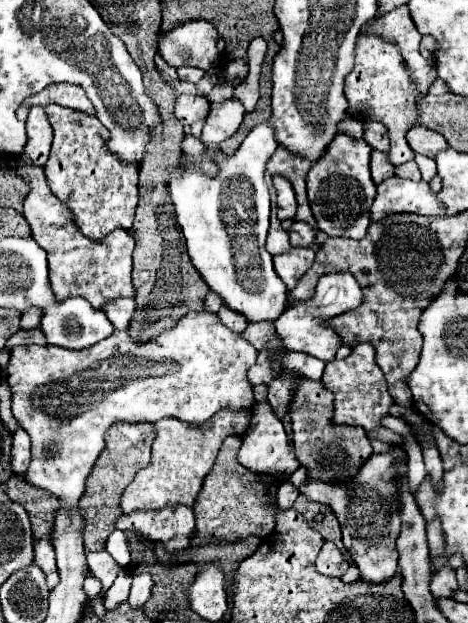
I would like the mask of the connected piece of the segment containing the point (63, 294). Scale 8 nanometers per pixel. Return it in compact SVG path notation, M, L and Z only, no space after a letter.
M21 154L19 174L29 180L31 192L25 198L23 216L31 226L31 234L35 242L47 252L49 260L49 280L55 292L55 298L61 302L71 296L85 298L93 308L101 308L101 304L123 298L135 296L135 288L131 284L131 270L133 270L133 248L135 240L125 230L115 230L111 236L103 238L101 242L93 242L81 234L75 226L69 208L49 190L43 168L33 166L31 160Z

